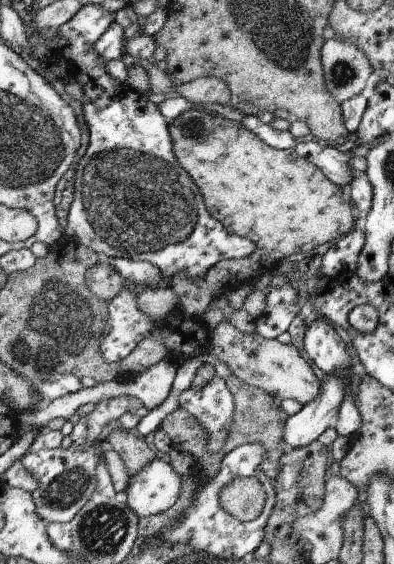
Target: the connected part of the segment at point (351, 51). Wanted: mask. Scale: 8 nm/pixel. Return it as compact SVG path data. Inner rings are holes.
M329 34L321 46L321 63L326 88L338 104L360 95L373 72L362 50Z

